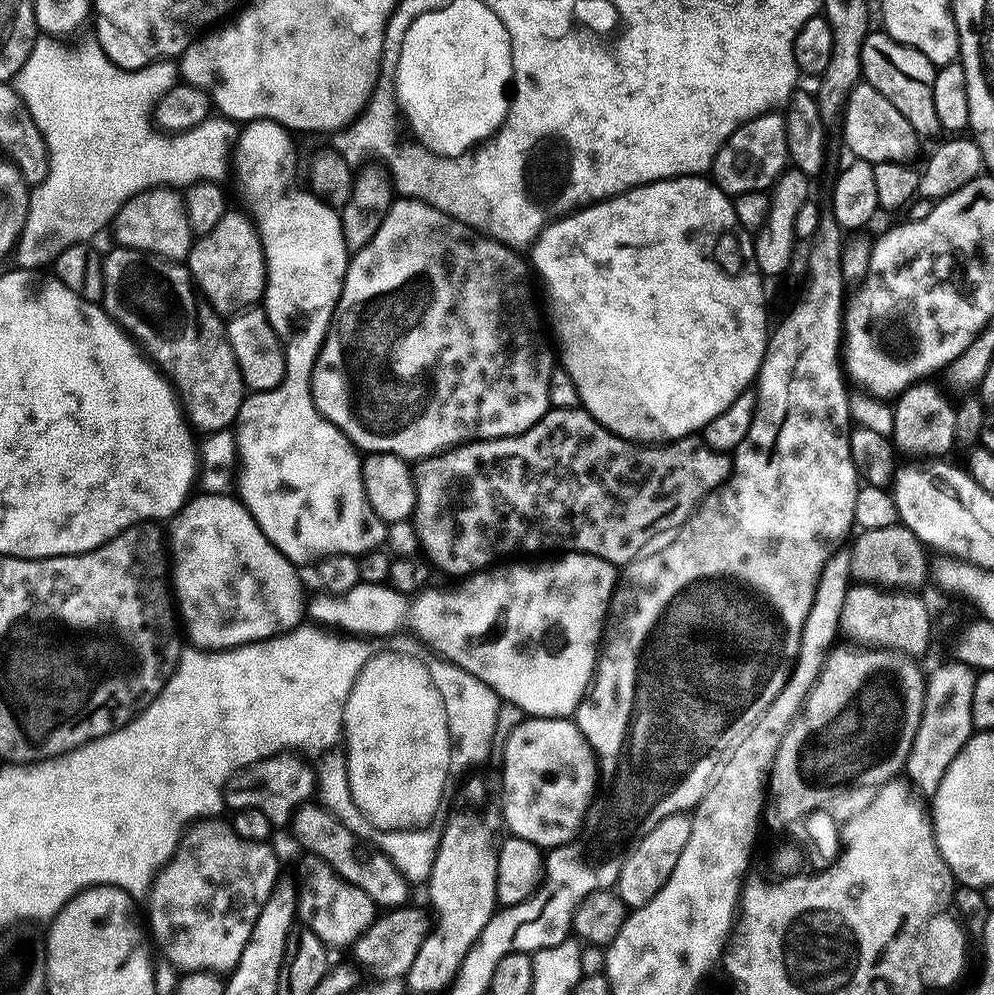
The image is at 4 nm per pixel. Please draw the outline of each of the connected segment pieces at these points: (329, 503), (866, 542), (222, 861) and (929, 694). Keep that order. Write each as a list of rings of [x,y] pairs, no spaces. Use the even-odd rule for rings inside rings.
[[[311,191],[304,192],[288,192],[285,196],[280,196],[264,213],[261,214],[260,220],[258,216],[258,227],[260,230],[260,238],[264,242],[264,259],[268,266],[268,282],[264,289],[264,299],[262,307],[268,314],[268,320],[274,326],[274,330],[281,338],[287,338],[284,344],[284,357],[286,358],[286,370],[284,371],[284,380],[277,388],[271,388],[269,392],[252,392],[245,395],[244,405],[240,407],[240,415],[234,425],[234,435],[236,437],[236,450],[238,453],[238,484],[240,480],[239,499],[242,501],[248,513],[254,518],[254,522],[258,522],[258,526],[262,530],[262,534],[266,534],[268,541],[279,550],[287,560],[292,561],[297,566],[303,564],[311,565],[313,562],[319,562],[328,556],[337,556],[338,554],[346,554],[347,556],[355,556],[357,558],[366,552],[377,551],[387,541],[389,525],[380,519],[378,514],[374,514],[374,510],[370,506],[370,502],[366,498],[366,490],[362,482],[362,463],[361,453],[355,444],[332,425],[331,422],[323,416],[316,408],[316,404],[312,401],[312,371],[316,365],[316,356],[320,353],[320,347],[324,344],[324,338],[328,335],[328,327],[332,325],[332,316],[336,312],[336,304],[340,301],[340,291],[344,285],[344,275],[348,269],[348,261],[350,253],[344,235],[342,234],[342,226],[340,225],[340,212],[331,208],[329,204],[323,204],[317,197],[313,196]]]
[[[902,523],[888,526],[879,526],[877,529],[865,528],[859,533],[861,536],[850,545],[852,557],[850,558],[850,570],[852,580],[865,582],[873,586],[883,586],[888,590],[916,590],[920,583],[928,576],[928,556],[926,546],[912,531]]]
[[[209,818],[193,823],[181,836],[175,855],[164,865],[146,896],[149,920],[147,923],[154,940],[156,935],[156,940],[164,951],[163,959],[185,973],[224,974],[236,967],[254,930],[254,922],[281,875],[280,864],[272,853],[271,843],[259,844],[243,840],[232,829],[231,823],[224,821],[223,824],[222,821],[220,818]]]
[[[959,662],[944,664],[941,668],[927,673],[924,685],[924,713],[920,719],[908,760],[904,763],[907,783],[921,797],[935,796],[950,762],[954,762],[962,746],[966,746],[966,742],[974,734],[972,703],[976,677],[977,673],[973,669]]]

